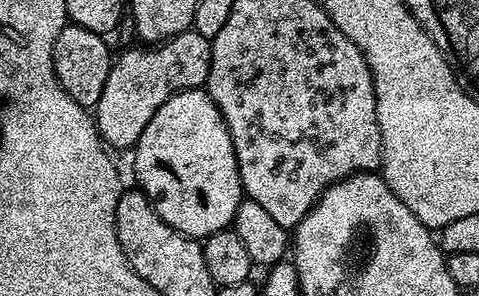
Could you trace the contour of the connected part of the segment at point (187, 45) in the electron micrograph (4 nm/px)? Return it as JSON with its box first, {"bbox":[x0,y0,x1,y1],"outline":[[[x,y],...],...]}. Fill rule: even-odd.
{"bbox":[93,30,211,150],"outline":[[[188,30],[154,46],[138,47],[120,56],[118,53],[109,70],[109,78],[105,78],[105,90],[101,90],[101,98],[93,109],[99,139],[111,150],[134,149],[157,109],[165,106],[173,94],[203,88],[209,78],[211,41],[199,32]]]}

